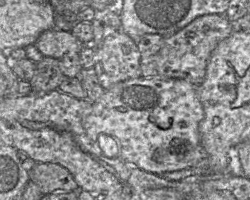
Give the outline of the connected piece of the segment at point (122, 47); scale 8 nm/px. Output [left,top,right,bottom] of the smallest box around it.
[94,30,142,90]

